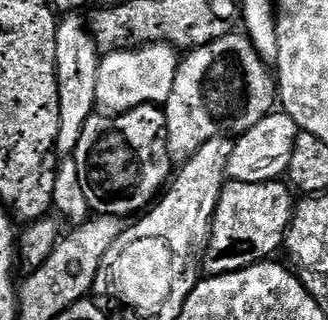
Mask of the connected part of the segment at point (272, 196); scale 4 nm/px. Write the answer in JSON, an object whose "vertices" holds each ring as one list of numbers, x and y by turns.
{"vertices":[[282,179,264,183,227,180,214,212,214,222,210,224,210,237,200,258,201,272,207,278,225,277,273,258,274,252,283,248,290,220,294,218,296,197,293,195,291,186]]}

